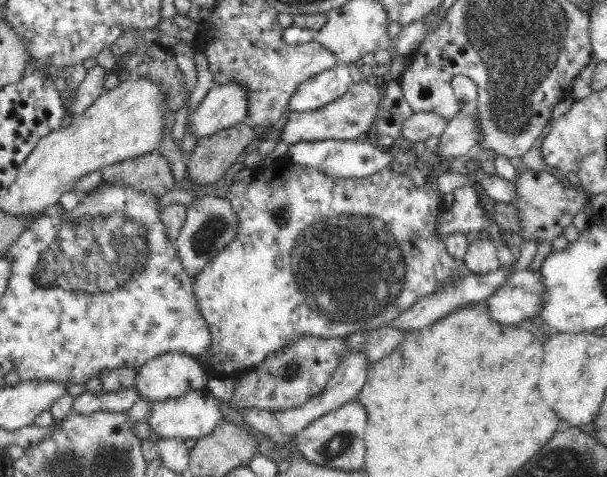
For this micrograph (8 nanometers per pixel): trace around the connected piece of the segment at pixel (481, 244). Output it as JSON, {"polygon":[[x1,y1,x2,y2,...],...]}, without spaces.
{"polygon":[[486,235,473,236,464,256,464,263,475,274,490,273,499,268,497,247,491,237]]}

